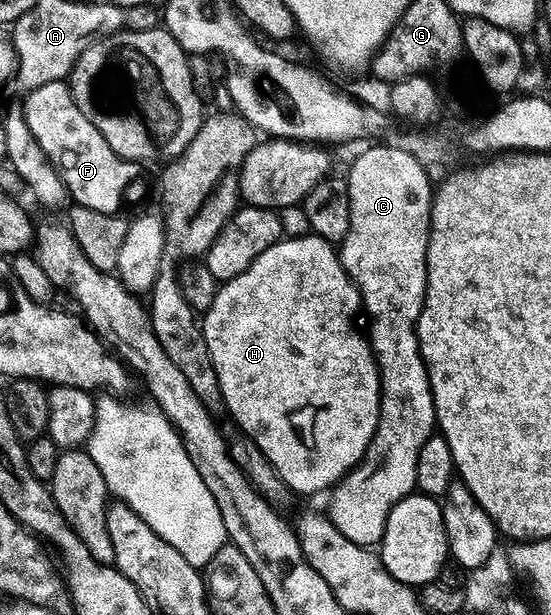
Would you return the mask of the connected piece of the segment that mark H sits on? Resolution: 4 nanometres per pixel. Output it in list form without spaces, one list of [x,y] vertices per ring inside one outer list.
[[[291,236],[278,240],[244,274],[225,281],[219,287],[212,306],[201,317],[200,329],[204,342],[211,355],[212,366],[219,379],[220,394],[223,395],[225,411],[230,412],[229,418],[238,426],[243,436],[251,439],[263,452],[276,474],[284,481],[291,493],[322,492],[333,489],[334,485],[362,460],[366,449],[370,447],[374,431],[378,425],[380,402],[382,401],[382,383],[378,377],[378,364],[374,361],[374,352],[370,341],[365,335],[358,333],[354,325],[354,315],[362,308],[362,293],[342,265],[339,249],[322,236]]]

